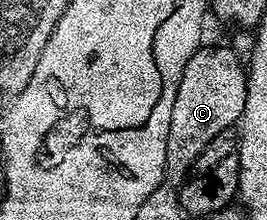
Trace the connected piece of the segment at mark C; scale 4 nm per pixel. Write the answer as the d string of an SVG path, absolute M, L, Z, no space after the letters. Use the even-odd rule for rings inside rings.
M204 45L191 55L179 81L178 93L175 94L170 133L167 134L166 141L164 181L158 190L172 191L172 199L179 195L179 189L195 168L198 154L202 153L218 133L223 129L233 128L244 115L247 88L247 70L241 56L231 46Z

